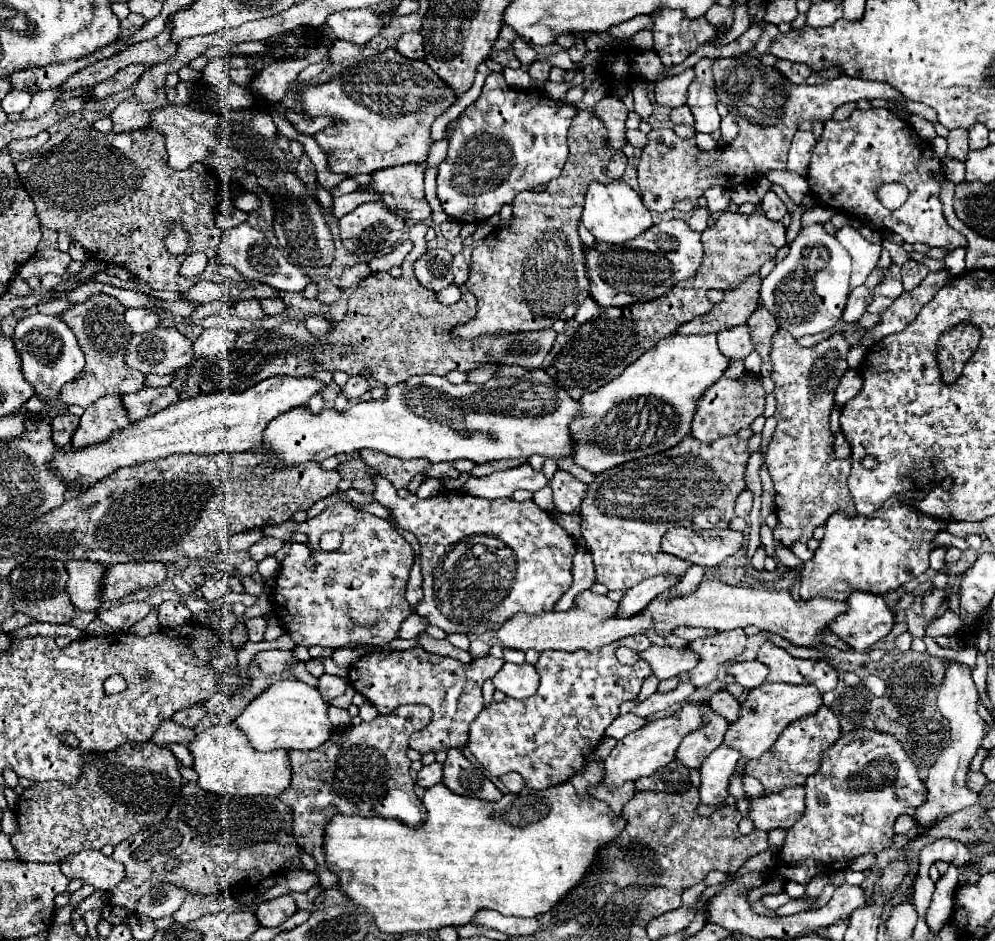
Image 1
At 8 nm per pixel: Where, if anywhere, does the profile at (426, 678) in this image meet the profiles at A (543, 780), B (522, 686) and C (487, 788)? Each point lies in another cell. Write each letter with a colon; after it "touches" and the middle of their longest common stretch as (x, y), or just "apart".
A: touches (471, 723)
B: touches (498, 670)
C: touches (454, 747)

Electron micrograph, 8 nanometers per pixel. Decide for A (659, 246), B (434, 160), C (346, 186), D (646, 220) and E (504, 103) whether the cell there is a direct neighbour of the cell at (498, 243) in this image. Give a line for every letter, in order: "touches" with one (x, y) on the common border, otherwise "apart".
A: touches (587, 271)
B: apart
C: apart
D: touches (588, 188)
E: touches (567, 147)

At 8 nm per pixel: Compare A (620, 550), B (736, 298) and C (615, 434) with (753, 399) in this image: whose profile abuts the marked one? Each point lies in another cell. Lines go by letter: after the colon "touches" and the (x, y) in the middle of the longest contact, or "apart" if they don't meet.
A: touches (713, 441)
B: apart
C: touches (698, 400)

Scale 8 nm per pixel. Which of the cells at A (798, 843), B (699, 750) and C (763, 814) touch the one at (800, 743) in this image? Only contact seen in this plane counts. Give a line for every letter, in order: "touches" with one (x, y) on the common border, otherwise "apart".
A: touches (820, 758)
B: apart
C: touches (785, 787)

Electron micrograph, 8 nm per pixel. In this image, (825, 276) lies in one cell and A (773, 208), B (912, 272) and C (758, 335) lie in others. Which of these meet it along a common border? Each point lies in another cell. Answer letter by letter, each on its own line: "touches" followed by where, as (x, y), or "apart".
A: apart
B: apart
C: touches (772, 314)

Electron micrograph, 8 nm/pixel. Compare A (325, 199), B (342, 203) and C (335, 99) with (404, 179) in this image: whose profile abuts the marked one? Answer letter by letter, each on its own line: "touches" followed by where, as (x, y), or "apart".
A: apart
B: touches (374, 191)
C: touches (397, 165)

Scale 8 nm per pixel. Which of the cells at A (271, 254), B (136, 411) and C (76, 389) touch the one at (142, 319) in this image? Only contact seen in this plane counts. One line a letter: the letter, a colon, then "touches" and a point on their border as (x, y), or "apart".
A: apart
B: apart
C: touches (128, 322)

